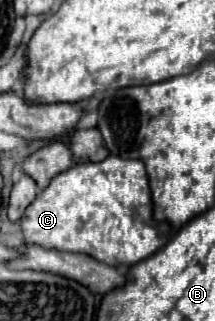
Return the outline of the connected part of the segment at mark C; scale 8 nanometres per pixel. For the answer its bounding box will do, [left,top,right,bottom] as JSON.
[21,155,171,265]

